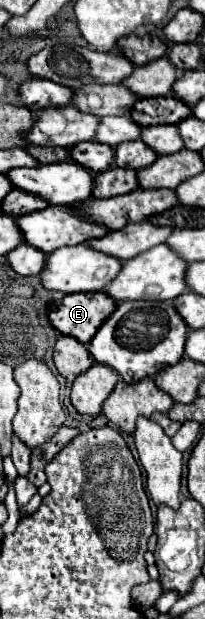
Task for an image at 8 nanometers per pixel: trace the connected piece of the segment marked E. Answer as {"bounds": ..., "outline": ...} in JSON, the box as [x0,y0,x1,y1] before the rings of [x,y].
{"bounds":[47,292,115,344],"outline":[[[81,292],[51,302],[47,316],[59,334],[73,336],[87,344],[113,310],[115,304],[109,296],[101,296],[101,292]]]}

